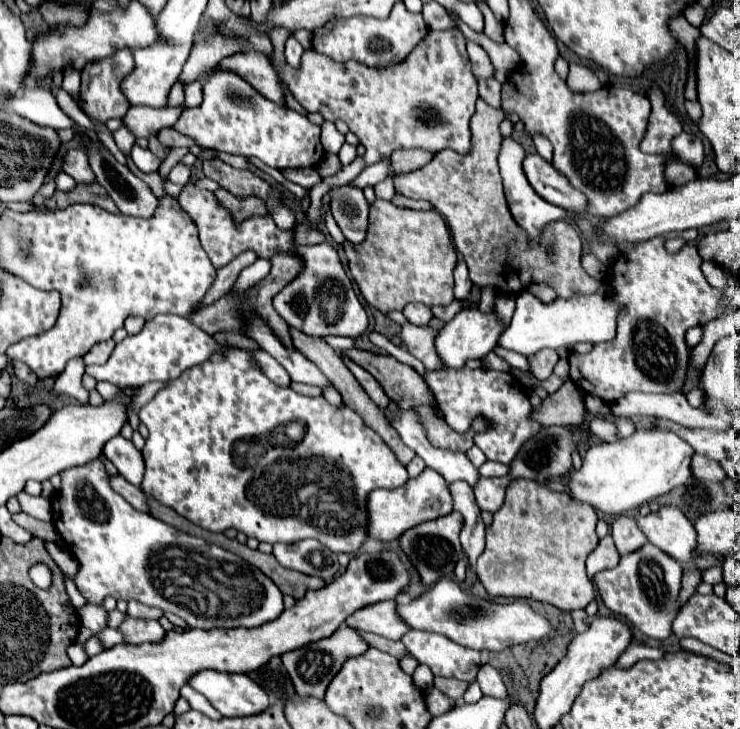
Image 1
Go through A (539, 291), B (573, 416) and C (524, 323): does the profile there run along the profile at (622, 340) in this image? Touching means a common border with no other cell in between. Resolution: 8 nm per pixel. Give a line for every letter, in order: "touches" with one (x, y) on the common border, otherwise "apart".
A: apart
B: touches (577, 385)
C: touches (616, 316)

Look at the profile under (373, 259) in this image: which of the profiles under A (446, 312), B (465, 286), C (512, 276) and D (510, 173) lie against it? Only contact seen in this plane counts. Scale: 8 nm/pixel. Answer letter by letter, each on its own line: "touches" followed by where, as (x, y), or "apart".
A: touches (442, 305)
B: touches (453, 280)
C: touches (447, 228)
D: apart

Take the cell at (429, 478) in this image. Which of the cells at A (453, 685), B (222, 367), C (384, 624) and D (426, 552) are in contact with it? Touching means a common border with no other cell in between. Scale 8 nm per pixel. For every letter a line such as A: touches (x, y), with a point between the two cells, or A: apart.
A: apart
B: touches (368, 498)
C: apart
D: touches (425, 521)

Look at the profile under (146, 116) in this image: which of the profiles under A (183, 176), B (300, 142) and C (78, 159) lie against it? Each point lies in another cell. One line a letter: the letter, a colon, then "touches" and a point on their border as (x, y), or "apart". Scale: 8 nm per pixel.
A: apart
B: touches (178, 116)
C: apart

